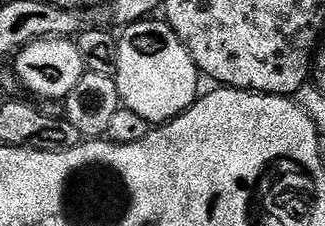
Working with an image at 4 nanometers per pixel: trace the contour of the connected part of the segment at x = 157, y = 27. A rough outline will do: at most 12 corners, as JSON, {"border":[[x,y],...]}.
{"border":[[167,20],[123,26],[121,106],[152,127],[202,93]]}

